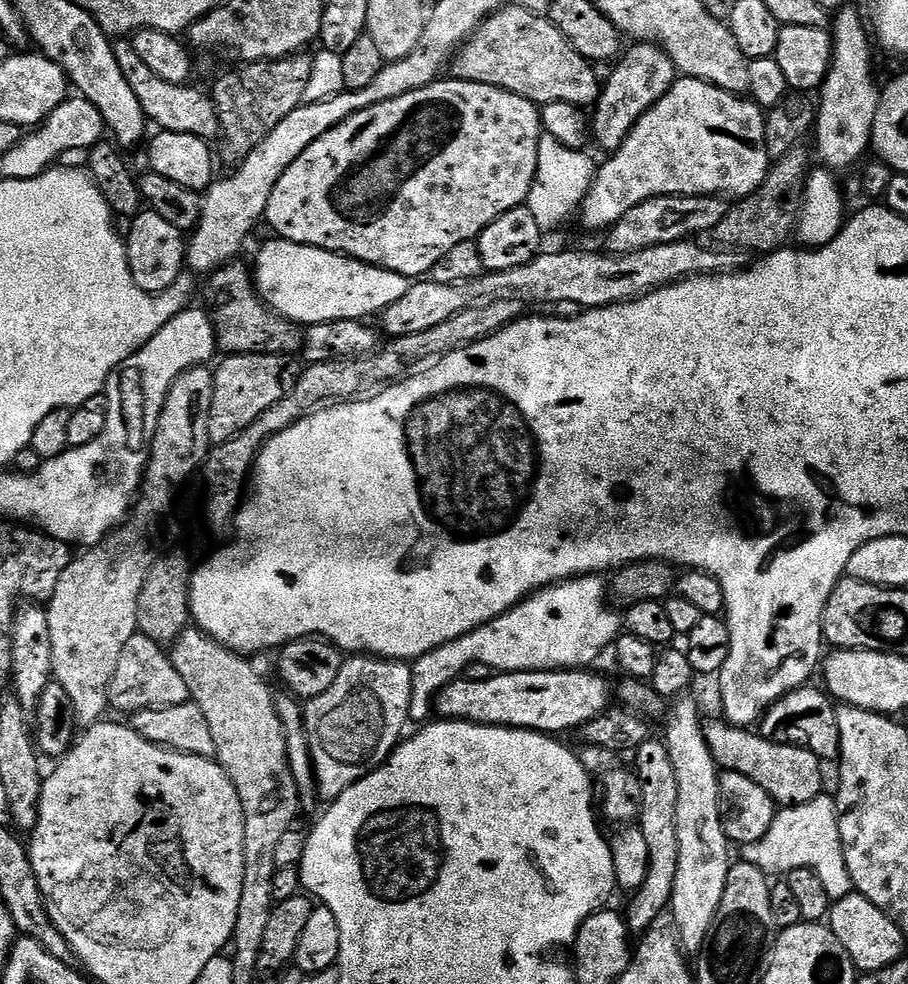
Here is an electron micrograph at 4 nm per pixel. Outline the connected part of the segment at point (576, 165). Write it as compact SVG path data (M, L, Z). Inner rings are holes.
M541 135L538 146L538 170L532 183L532 193L526 206L538 221L541 233L556 232L568 219L575 217L580 205L588 196L590 186L596 177L597 165L587 156L587 151L567 149L557 138Z

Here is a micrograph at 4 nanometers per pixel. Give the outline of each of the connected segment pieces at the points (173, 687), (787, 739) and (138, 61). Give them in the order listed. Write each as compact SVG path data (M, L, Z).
M139 634L132 636L118 658L118 670L114 670L114 682L110 682L108 691L109 705L120 712L131 714L142 710L182 706L189 703L189 700L186 682L172 664L171 655L150 642L150 638Z
M812 687L796 688L786 693L777 704L773 704L764 713L759 721L758 731L770 742L810 750L821 762L835 761L840 755L840 735L836 721L837 705L827 691Z
M115 39L112 49L118 66L121 67L122 75L126 77L126 82L130 85L130 90L134 91L134 95L142 105L147 121L151 123L153 121L156 124L155 127L161 131L194 134L209 142L213 141L214 137L216 139L219 137L220 119L217 118L216 108L209 95L205 93L203 95L191 85L167 83L164 79L158 78L146 65L146 62L138 56L131 39Z

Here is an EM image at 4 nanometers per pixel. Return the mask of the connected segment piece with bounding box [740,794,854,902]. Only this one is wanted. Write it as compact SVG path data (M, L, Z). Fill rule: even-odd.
M821 794L810 802L783 807L777 811L765 838L741 845L741 861L758 866L760 870L774 878L787 876L794 869L814 870L828 895L834 902L838 901L848 896L854 889L849 871L846 869L837 818L835 797L830 794Z

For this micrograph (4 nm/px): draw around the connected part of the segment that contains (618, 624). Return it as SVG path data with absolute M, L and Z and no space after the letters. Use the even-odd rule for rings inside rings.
M599 575L577 576L574 580L565 580L563 584L554 584L533 592L531 596L520 601L509 612L504 612L481 628L451 640L449 644L438 646L418 657L411 665L412 697L410 698L409 721L424 722L429 719L428 711L434 708L434 701L442 689L450 682L461 679L468 667L474 663L492 666L497 674L501 672L539 672L541 670L580 670L592 663L615 645L622 632L622 616L610 607L606 599L606 584Z

